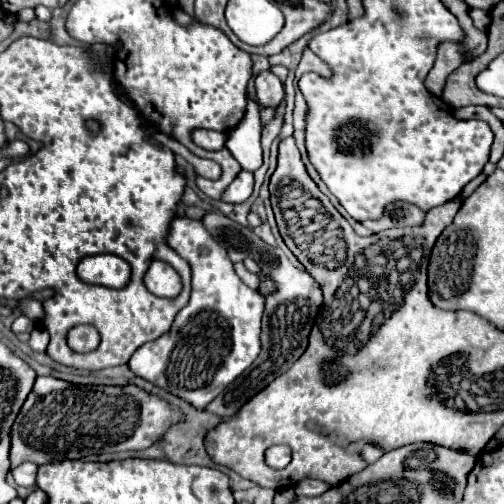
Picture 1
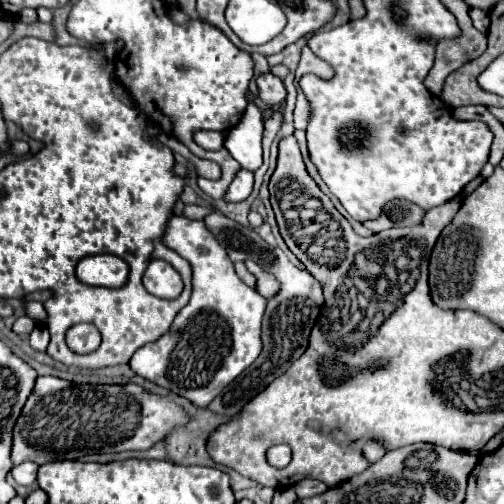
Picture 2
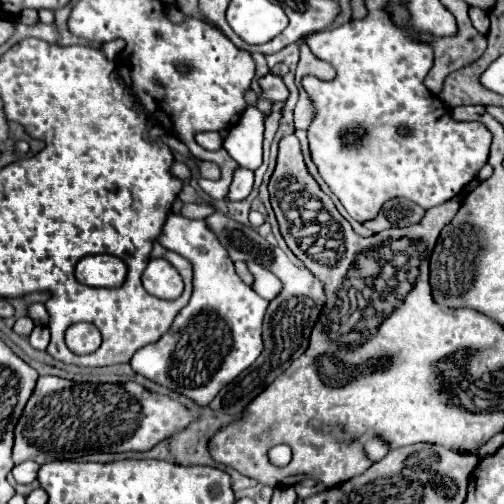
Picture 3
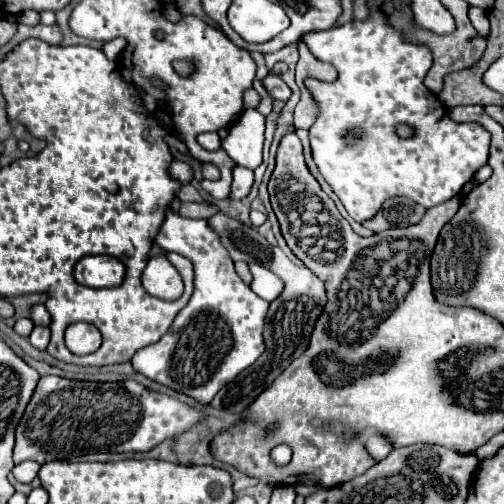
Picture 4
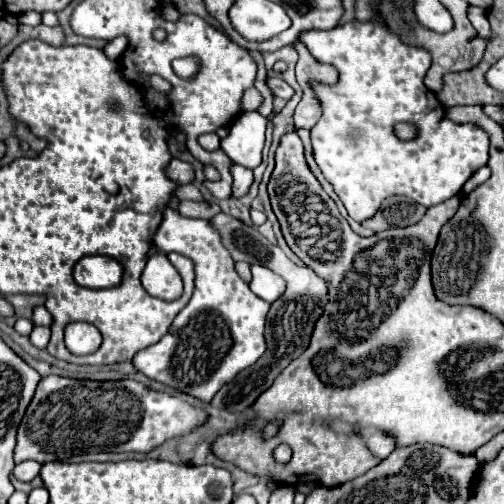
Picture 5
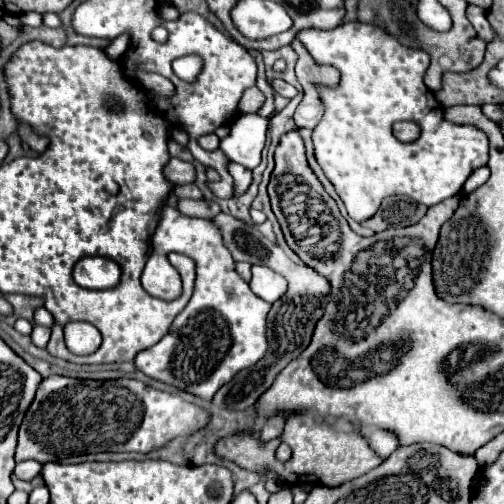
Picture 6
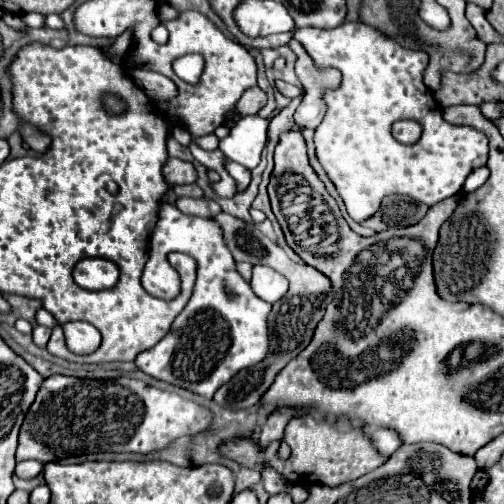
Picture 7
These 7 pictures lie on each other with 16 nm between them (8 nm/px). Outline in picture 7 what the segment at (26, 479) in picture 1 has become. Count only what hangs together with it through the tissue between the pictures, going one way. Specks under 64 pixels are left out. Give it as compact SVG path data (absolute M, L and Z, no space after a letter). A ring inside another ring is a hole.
M26 460L26 462L18 462L15 467L14 473L24 479L30 480L34 476L38 476L42 472L42 464L38 464L36 460Z

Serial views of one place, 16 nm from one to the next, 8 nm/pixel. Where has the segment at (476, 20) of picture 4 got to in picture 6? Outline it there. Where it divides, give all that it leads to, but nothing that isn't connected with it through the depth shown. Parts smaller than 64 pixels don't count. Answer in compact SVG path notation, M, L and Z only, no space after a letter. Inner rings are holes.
M470 4L470 6L468 6L468 20L472 22L472 26L476 28L476 32L478 32L478 36L480 36L482 40L490 42L490 40L494 38L494 32L492 32L492 28L490 28L490 24L488 24L488 20L486 20L486 12L484 12L482 8Z

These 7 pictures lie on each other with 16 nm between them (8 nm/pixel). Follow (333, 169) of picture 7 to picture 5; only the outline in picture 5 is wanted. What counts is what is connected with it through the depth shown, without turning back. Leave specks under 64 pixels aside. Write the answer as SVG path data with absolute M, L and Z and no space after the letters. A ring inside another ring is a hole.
M374 12L372 20L368 22L354 20L332 30L303 32L300 34L300 42L306 45L318 61L330 62L340 72L340 78L334 86L312 84L316 100L322 108L322 116L312 126L310 140L316 164L320 166L324 178L332 184L350 218L356 222L372 218L380 204L390 196L408 196L426 208L436 206L460 194L468 178L488 162L488 132L476 124L456 124L446 118L444 106L422 82L432 64L430 52L420 46L404 44L400 36L386 24L380 12ZM398 122L412 122L418 130L416 138L400 140L394 134L394 126Z

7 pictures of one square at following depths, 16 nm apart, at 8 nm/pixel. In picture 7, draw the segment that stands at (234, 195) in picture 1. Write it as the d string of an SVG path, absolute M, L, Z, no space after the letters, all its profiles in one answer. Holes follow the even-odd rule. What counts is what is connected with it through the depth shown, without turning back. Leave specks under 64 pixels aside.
M228 160L226 166L228 166L228 172L232 174L232 178L236 180L236 190L238 190L238 192L244 192L244 190L248 188L250 180L252 180L250 170L244 168L244 166L240 166L240 164L236 164L236 162L232 162L232 160Z

